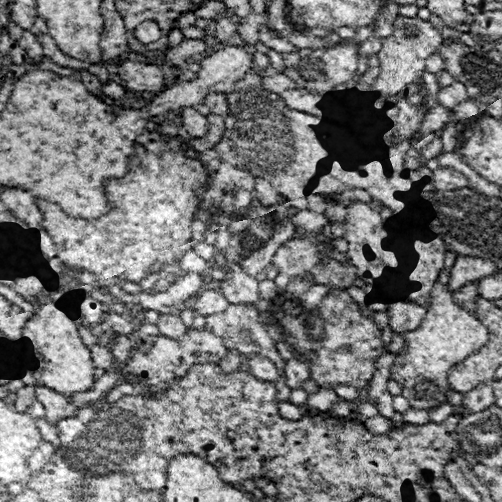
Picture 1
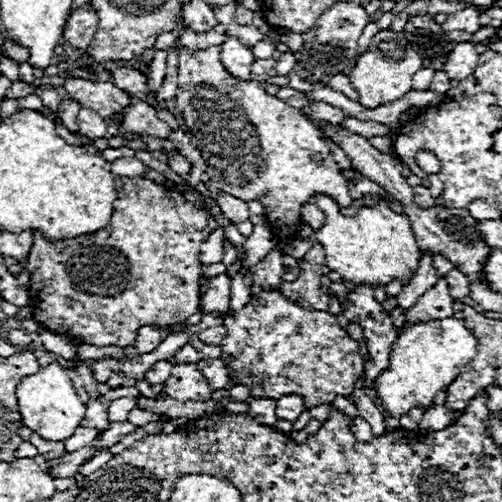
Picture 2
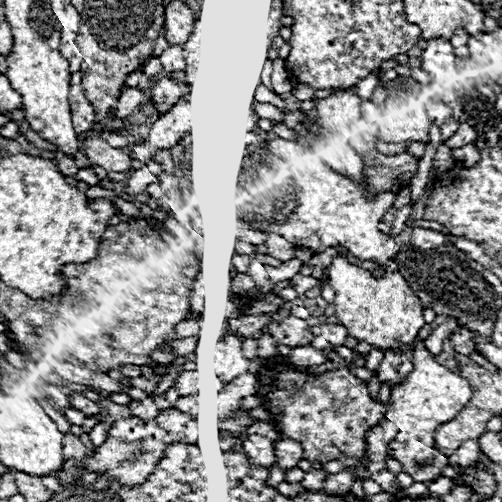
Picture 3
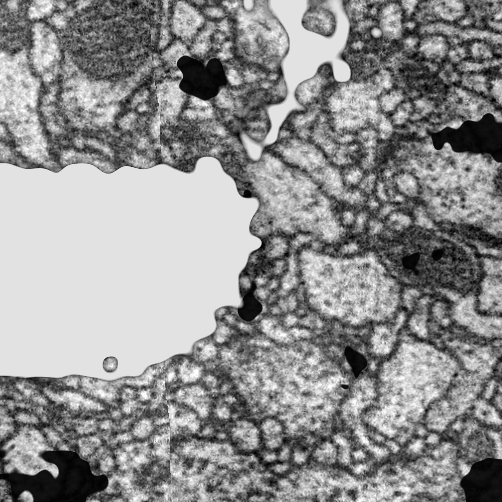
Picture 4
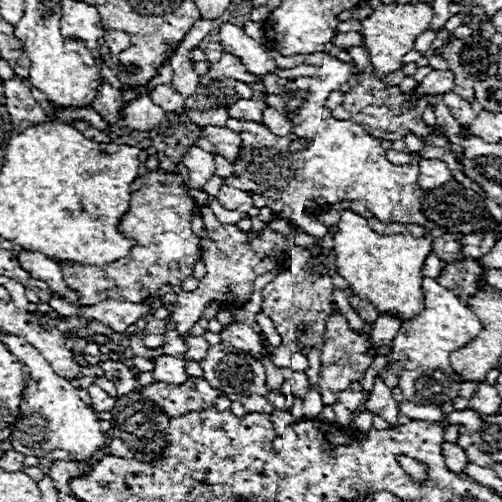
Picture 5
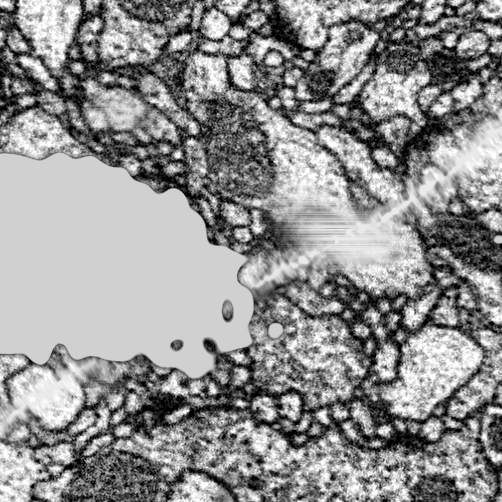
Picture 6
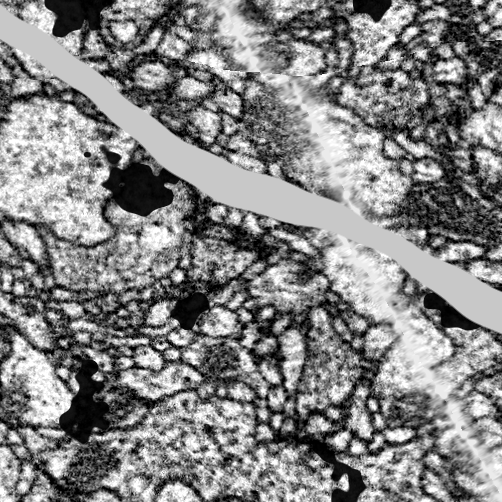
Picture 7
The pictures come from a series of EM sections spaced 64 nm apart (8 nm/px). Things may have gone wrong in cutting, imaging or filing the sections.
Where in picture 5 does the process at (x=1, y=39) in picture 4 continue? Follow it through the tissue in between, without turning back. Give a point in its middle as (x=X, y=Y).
(x=62, y=67)

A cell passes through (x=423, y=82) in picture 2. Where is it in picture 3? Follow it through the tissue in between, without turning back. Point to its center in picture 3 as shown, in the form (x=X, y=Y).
(x=439, y=112)

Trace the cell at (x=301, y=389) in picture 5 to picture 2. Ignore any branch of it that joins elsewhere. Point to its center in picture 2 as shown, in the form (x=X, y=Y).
(x=290, y=407)

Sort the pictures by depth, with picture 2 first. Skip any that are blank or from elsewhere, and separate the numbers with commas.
2, 6, 4, 3, 1, 7, 5

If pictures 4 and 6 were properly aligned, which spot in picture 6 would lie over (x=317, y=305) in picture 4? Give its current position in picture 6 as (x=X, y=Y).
(x=348, y=280)

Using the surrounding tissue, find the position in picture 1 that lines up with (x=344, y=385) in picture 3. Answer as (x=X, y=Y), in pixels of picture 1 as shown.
(x=346, y=307)

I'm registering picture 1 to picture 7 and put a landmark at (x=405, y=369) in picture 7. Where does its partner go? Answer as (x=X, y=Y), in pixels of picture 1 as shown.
(x=425, y=352)

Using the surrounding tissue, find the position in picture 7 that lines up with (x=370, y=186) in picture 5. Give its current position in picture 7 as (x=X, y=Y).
(x=366, y=177)

